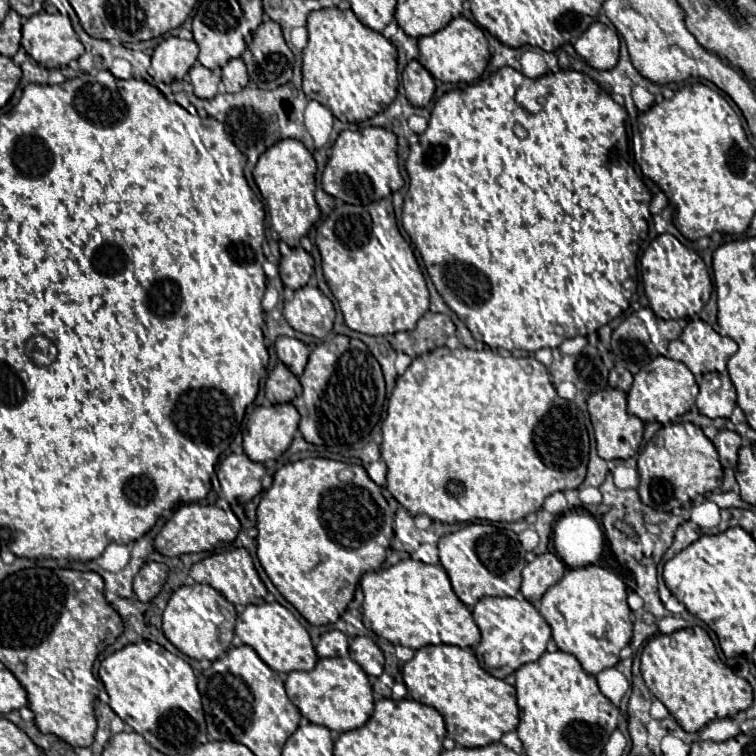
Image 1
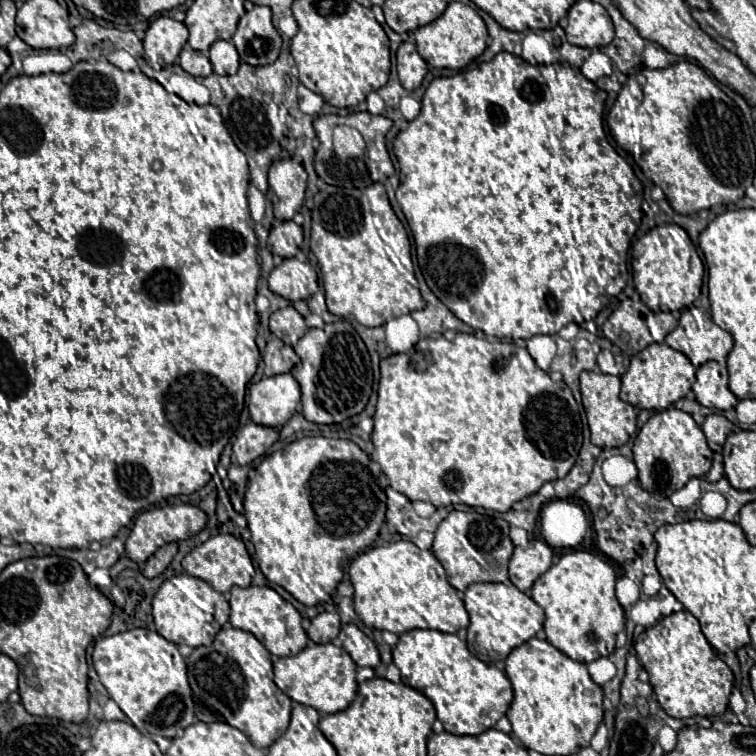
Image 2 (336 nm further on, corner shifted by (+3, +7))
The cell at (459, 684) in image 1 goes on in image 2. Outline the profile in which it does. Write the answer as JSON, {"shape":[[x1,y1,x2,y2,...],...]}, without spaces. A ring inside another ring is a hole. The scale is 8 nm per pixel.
{"shape":[[434,629,406,631,392,649,392,657,402,673,402,683,418,689,434,703,438,719,452,735,480,735,492,729,512,703,512,685,506,673,470,655,466,643,456,635]]}

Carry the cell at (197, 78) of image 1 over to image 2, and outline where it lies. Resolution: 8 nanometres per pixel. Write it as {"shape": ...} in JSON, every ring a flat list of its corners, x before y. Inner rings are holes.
{"shape":[[186,45,180,53,180,67,192,77,208,77,212,73,212,65,208,57,200,51,194,51,190,45]]}

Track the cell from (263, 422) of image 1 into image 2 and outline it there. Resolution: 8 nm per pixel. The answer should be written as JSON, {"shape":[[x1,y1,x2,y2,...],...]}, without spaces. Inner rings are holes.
{"shape":[[290,373,264,377,250,387,250,417,262,427,282,429,299,407,300,385]]}

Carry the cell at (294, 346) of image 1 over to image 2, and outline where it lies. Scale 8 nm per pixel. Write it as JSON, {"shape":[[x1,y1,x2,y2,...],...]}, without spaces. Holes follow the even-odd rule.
{"shape":[[294,307,278,309,270,317,270,331,282,339,286,345,296,345,296,341,308,331,302,315]]}

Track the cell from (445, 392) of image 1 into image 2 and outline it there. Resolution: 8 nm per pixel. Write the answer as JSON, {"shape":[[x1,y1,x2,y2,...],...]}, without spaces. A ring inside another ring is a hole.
{"shape":[[456,333,452,337,452,341,448,341,442,335,426,337,426,339,420,339,406,353,396,353,396,355,384,357,380,361,380,371,382,371,382,377,380,377,380,385,378,385,380,387,378,389,378,405,376,405,376,413,374,413,372,459,380,465,382,473,388,477,390,487,404,493,406,497,410,497,410,501,416,501,416,499,428,501,436,509,464,503,470,507,484,507,484,509,504,513,504,511,510,511,510,507,516,501,538,493,538,489,546,481,564,479,578,459,578,451,582,447,582,423,580,423,578,403,576,403,572,391,564,383,554,383,550,379,550,375,534,363,528,349,524,349,524,347,518,347,514,343,500,343,500,341,490,343,488,339,476,339,474,335,468,335,468,333]]}

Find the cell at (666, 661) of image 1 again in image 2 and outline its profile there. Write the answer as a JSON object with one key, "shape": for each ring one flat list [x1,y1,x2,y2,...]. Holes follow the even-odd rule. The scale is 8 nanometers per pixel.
{"shape":[[680,611,664,617,654,627,648,627,638,635,634,649,642,667,650,675,650,685,656,693,658,703,670,717,714,717,726,711,734,687,734,673,714,653,700,631,698,619,692,613]]}

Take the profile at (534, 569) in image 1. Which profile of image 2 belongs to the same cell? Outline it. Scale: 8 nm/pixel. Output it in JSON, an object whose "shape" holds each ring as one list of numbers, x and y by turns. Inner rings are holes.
{"shape":[[532,539,526,547,516,547,510,559,510,581,528,593,534,581,552,565,552,549,546,541]]}

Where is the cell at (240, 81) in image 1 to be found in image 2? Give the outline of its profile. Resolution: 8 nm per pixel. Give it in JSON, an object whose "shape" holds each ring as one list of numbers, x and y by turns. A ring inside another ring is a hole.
{"shape":[[216,41,210,47,210,63,214,67,214,73,218,75,232,75,240,67,238,51,232,45,232,41]]}

